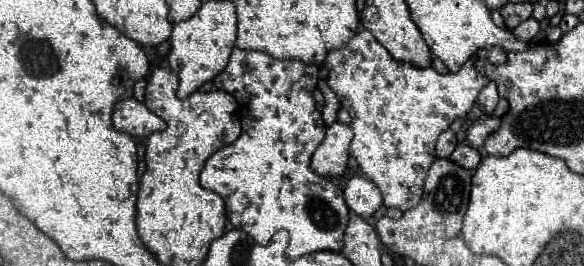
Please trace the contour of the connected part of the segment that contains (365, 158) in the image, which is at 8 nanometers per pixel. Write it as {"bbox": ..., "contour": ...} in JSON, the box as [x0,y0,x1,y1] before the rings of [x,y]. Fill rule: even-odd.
{"bbox":[327,29,489,211],"contour":[[[361,29],[345,47],[327,55],[327,85],[349,111],[351,129],[355,131],[349,153],[357,159],[363,175],[381,189],[385,207],[407,211],[421,201],[427,169],[437,157],[437,137],[449,129],[453,119],[471,111],[477,93],[489,83],[473,69],[473,59],[459,73],[439,75],[433,67],[419,69],[395,61],[367,29]]]}

